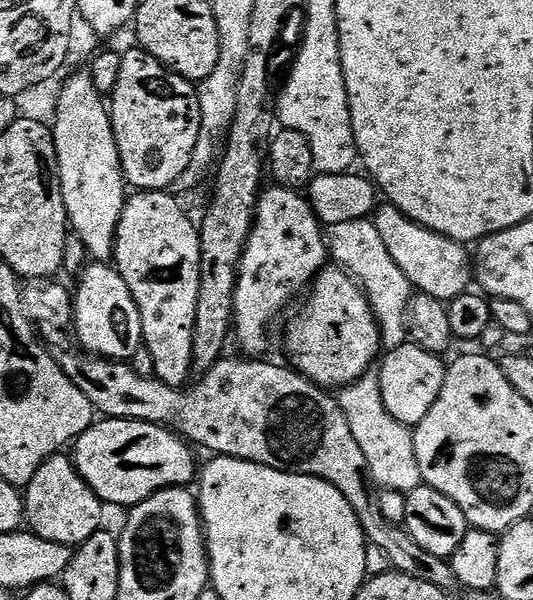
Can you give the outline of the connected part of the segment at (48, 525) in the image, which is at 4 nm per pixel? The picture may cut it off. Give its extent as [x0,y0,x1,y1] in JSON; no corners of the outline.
[25,455,105,547]

